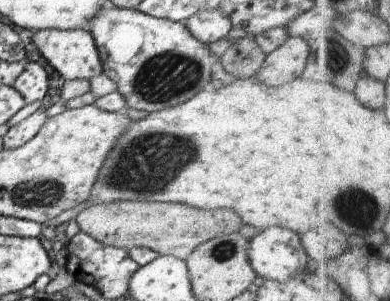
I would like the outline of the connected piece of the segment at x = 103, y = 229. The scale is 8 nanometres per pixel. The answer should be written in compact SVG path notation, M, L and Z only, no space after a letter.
M114 202L87 206L76 216L79 230L102 245L124 248L148 248L158 256L172 256L187 262L189 255L199 245L214 239L217 235L239 231L241 219L233 209L217 207L211 211L193 209L187 205L173 203L129 203Z

